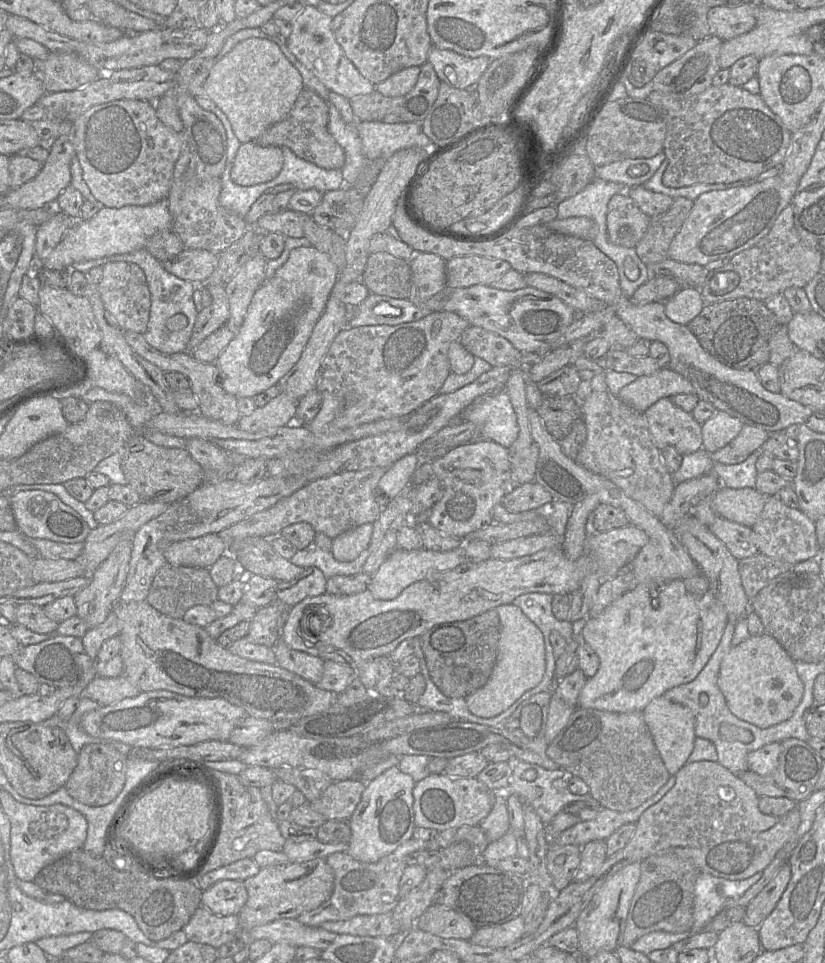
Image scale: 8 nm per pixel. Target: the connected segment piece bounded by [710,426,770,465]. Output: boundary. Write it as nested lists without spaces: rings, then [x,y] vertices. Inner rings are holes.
[[[743,426],[736,438],[720,450],[710,453],[710,458],[714,464],[739,464],[752,453],[760,450],[769,435],[763,429],[754,426]]]

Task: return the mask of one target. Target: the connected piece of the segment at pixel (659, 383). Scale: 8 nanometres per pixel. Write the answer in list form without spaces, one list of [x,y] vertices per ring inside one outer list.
[[[662,368],[654,374],[637,377],[618,394],[618,398],[638,412],[644,413],[661,398],[677,394],[695,394],[691,383],[670,368]]]

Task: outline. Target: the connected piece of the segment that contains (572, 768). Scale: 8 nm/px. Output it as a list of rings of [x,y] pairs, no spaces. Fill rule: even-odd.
[[[577,707],[564,728],[549,744],[546,754],[560,769],[583,779],[590,788],[590,794],[601,806],[618,812],[632,810],[644,803],[655,795],[670,777],[642,711],[616,713]]]

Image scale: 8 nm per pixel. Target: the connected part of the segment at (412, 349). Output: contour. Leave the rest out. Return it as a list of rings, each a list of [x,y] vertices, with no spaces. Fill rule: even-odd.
[[[439,311],[430,312],[422,319],[413,322],[402,323],[398,325],[372,325],[345,328],[340,331],[331,343],[327,353],[321,361],[321,365],[316,374],[316,389],[322,397],[322,404],[319,412],[314,419],[307,424],[307,427],[314,434],[315,438],[327,437],[328,434],[354,427],[363,423],[393,417],[406,417],[422,404],[436,396],[444,381],[450,374],[450,365],[448,360],[448,349],[452,342],[460,339],[463,331],[470,326],[469,322],[454,312]]]

